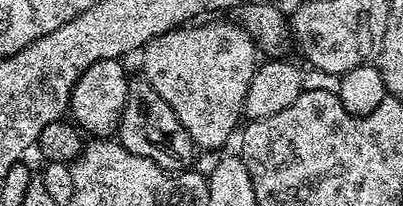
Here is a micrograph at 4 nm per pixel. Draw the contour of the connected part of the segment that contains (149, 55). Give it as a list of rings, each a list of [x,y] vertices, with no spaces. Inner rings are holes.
[[[209,20],[206,26],[197,26],[201,24],[189,24],[179,30],[172,30],[166,34],[160,34],[150,40],[150,42],[144,46],[143,53],[140,55],[141,66],[143,69],[143,76],[151,84],[151,88],[155,88],[155,92],[159,92],[159,96],[163,96],[163,100],[167,100],[167,104],[171,104],[171,112],[175,112],[175,116],[179,116],[179,124],[183,124],[183,128],[187,128],[187,132],[191,136],[194,147],[200,148],[201,146],[205,150],[217,150],[229,137],[234,134],[238,129],[239,123],[243,118],[243,111],[245,108],[245,97],[247,92],[251,88],[251,80],[253,79],[253,73],[256,72],[259,65],[259,51],[253,41],[253,37],[249,34],[249,31],[245,30],[240,24],[232,22],[230,20],[224,20],[224,22],[213,22],[217,20]]]

